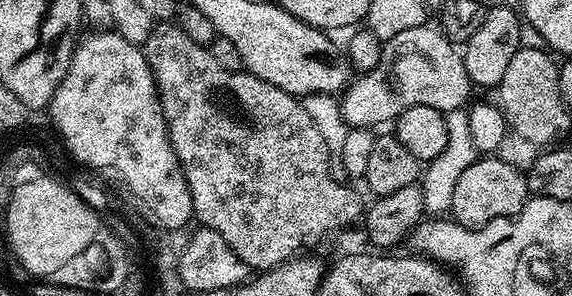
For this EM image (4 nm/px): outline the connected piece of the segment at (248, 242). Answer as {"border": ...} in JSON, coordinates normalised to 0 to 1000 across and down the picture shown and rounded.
{"border":[[[280,78],[267,95],[266,111],[248,149],[248,162],[252,172],[252,196],[259,206],[259,223],[266,230],[266,250],[269,253],[269,267],[273,270],[273,304],[280,314],[280,358],[283,361],[283,375],[287,378],[287,399],[290,402],[290,429],[294,432],[294,466],[297,470],[301,493],[304,497],[304,510],[308,514],[308,534],[315,544],[315,571],[322,581],[322,601],[325,605],[325,618],[332,632],[332,652],[336,659],[336,716],[339,723],[341,743],[348,750],[355,770],[372,774],[374,780],[381,780],[381,794],[388,794],[388,807],[395,807],[395,821],[402,821],[402,848],[409,848],[409,861],[416,861],[416,875],[423,875],[423,889],[430,889],[435,902],[435,912],[441,916],[460,916],[463,909],[477,909],[479,902],[486,902],[493,885],[507,878],[510,868],[519,865],[526,848],[545,848],[552,824],[558,814],[566,814],[572,807],[579,787],[587,787],[593,774],[601,774],[607,760],[615,760],[631,743],[633,733],[633,693],[629,706],[629,666],[621,652],[619,642],[614,639],[608,622],[603,618],[593,595],[591,601],[580,588],[580,557],[584,571],[584,544],[577,527],[573,500],[570,497],[570,480],[563,473],[563,456],[556,443],[556,429],[549,429],[549,402],[542,402],[542,389],[535,389],[535,375],[531,372],[530,351],[519,331],[512,328],[509,314],[502,314],[500,307],[493,307],[486,294],[479,294],[472,280],[465,280],[458,267],[451,267],[444,250],[435,247],[432,240],[395,240],[395,226],[386,226],[379,206],[374,199],[374,186],[371,182],[369,162],[358,159],[355,152],[348,152],[346,145],[339,145],[339,132],[332,132],[332,118],[325,118],[325,105],[318,105],[315,98],[313,81],[308,78]]]}

